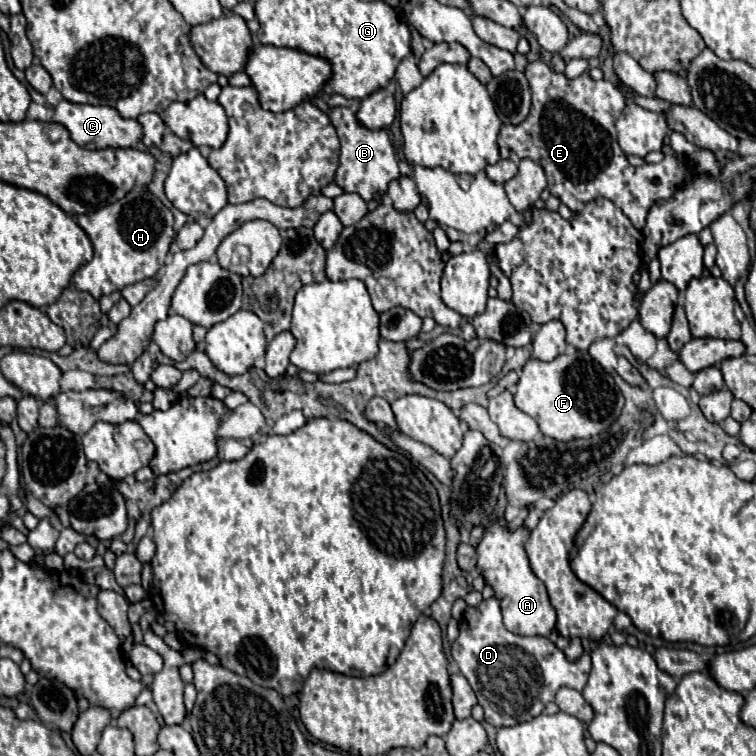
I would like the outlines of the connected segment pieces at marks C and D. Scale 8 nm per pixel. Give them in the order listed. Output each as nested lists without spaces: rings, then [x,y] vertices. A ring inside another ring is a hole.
[[[60,100],[58,106],[54,106],[54,122],[66,126],[70,130],[70,136],[76,144],[88,150],[98,150],[98,148],[130,148],[136,146],[142,140],[142,128],[136,120],[126,120],[122,118],[114,108],[110,106],[90,106],[90,104],[74,104],[68,100]]]
[[[496,598],[466,608],[460,620],[460,636],[452,644],[452,658],[476,692],[478,704],[484,708],[484,720],[496,728],[528,722],[530,712],[538,712],[538,706],[544,706],[540,690],[552,690],[552,694],[562,686],[582,690],[590,672],[588,654],[582,654],[578,662],[568,662],[564,652],[548,638],[528,638],[508,632],[502,624],[500,602]]]

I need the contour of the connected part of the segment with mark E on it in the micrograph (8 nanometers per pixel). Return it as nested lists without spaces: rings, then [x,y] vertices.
[[[542,60],[528,64],[524,74],[532,92],[530,114],[518,126],[504,124],[500,138],[520,160],[530,158],[544,168],[550,194],[558,196],[572,212],[582,212],[590,200],[606,198],[630,218],[634,228],[642,230],[648,208],[656,200],[670,198],[690,180],[692,170],[670,146],[664,146],[666,156],[662,162],[638,168],[630,166],[626,154],[616,142],[614,128],[616,116],[624,110],[626,100],[612,82],[594,82],[586,72],[570,80],[564,74],[554,72]]]

